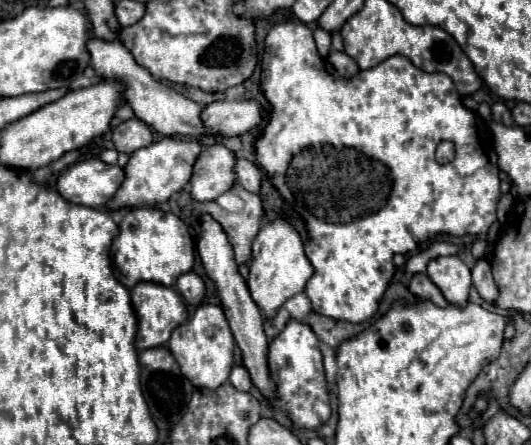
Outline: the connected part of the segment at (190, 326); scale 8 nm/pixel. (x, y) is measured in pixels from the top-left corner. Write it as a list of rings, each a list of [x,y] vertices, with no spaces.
[[[214,304],[198,306],[194,318],[174,330],[168,342],[168,350],[178,362],[182,374],[194,384],[194,388],[216,390],[222,386],[230,376],[230,366],[234,364],[234,336],[222,308]]]

